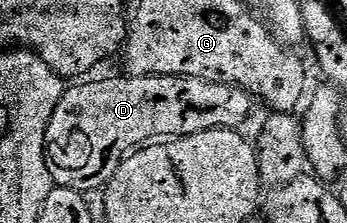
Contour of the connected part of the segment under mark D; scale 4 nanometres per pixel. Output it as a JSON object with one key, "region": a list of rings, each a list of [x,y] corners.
{"region":[[[134,75],[123,77],[124,79],[100,79],[97,83],[84,83],[81,87],[69,86],[64,95],[57,101],[57,107],[53,109],[51,121],[45,129],[44,147],[44,168],[51,181],[57,187],[74,187],[84,189],[91,179],[96,179],[100,174],[105,174],[104,166],[108,163],[108,158],[115,151],[127,152],[129,149],[139,148],[141,145],[151,144],[153,141],[167,141],[182,135],[193,135],[194,133],[206,133],[207,131],[219,131],[221,129],[240,129],[240,126],[248,119],[248,114],[252,111],[253,96],[245,94],[244,91],[234,87],[227,87],[224,83],[207,83],[204,79],[182,79],[178,75]]]}

